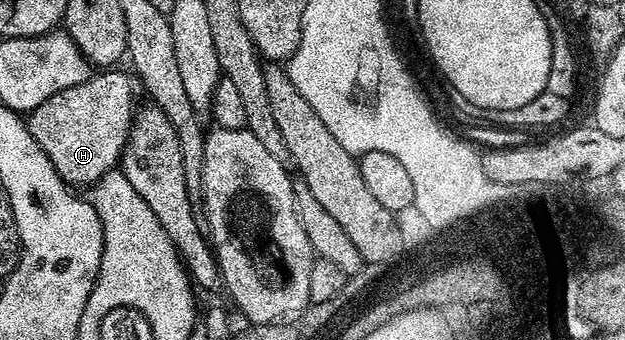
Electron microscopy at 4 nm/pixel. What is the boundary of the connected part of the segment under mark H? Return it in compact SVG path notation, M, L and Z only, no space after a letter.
M115 71L96 72L77 87L69 87L45 99L45 103L31 110L26 118L27 130L68 186L94 186L105 174L114 170L120 160L136 108L137 85L130 72L111 72Z

